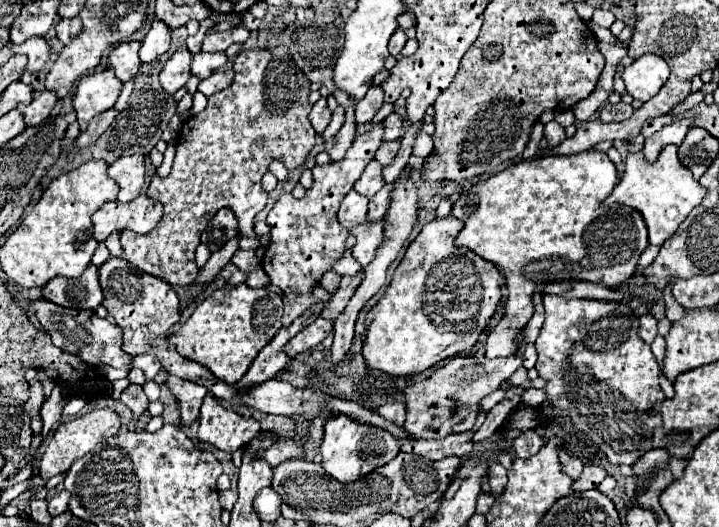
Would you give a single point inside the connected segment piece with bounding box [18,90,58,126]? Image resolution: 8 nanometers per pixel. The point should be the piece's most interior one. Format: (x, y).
(40, 108)

